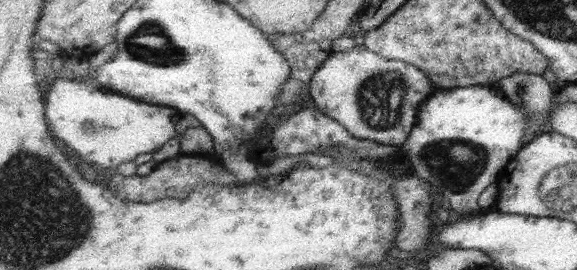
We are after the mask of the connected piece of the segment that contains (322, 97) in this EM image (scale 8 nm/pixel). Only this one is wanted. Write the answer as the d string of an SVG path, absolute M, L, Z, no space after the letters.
M364 44L349 51L334 52L328 61L316 71L310 85L310 95L325 115L336 119L357 139L373 141L401 147L412 136L418 125L418 115L422 104L438 89L435 82L420 67L400 60L389 60L370 51Z

